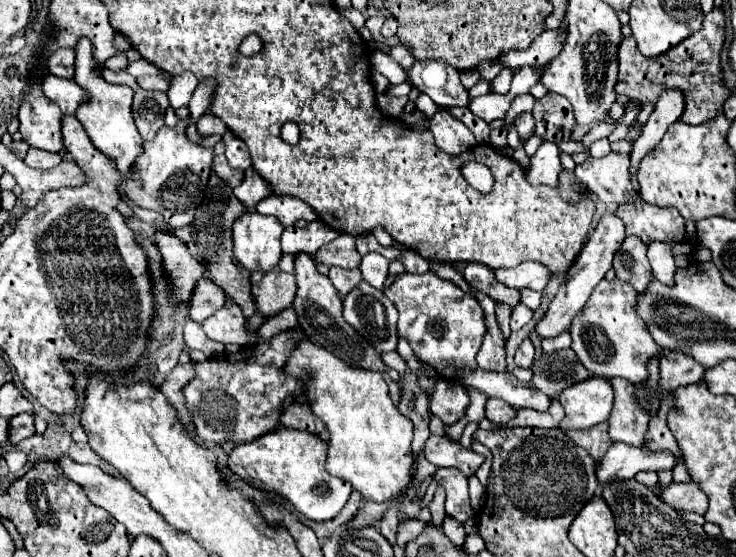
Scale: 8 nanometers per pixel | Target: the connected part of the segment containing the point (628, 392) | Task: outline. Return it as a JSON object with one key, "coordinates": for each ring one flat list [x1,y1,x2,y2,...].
{"coordinates":[[613,378,611,384,615,390,615,406,607,422,609,422,609,434,613,442,643,446,649,416,633,400,635,384,621,378]]}

